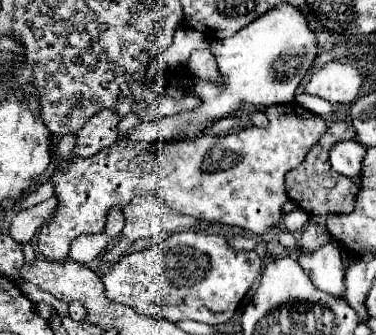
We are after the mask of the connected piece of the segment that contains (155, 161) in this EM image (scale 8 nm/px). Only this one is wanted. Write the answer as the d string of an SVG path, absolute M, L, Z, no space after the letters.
M297 103L289 105L273 105L267 107L265 113L269 113L269 127L257 129L249 127L239 133L231 133L225 137L213 137L203 135L191 141L169 141L169 143L135 143L127 137L119 139L115 145L99 151L93 157L77 157L71 155L67 167L59 167L59 157L55 153L55 145L59 143L57 137L51 137L51 153L55 155L55 171L51 175L51 183L55 187L57 197L57 209L53 217L41 227L37 235L37 247L49 261L65 261L69 257L69 247L79 235L93 235L103 233L107 215L113 207L125 209L135 197L153 193L163 203L167 203L173 211L203 219L203 221L215 221L225 225L235 225L251 231L257 237L263 237L269 233L271 227L277 225L283 213L283 205L289 201L283 179L287 171L299 167L305 161L305 155L309 149L323 137L327 131L325 119L307 111L305 107Z

